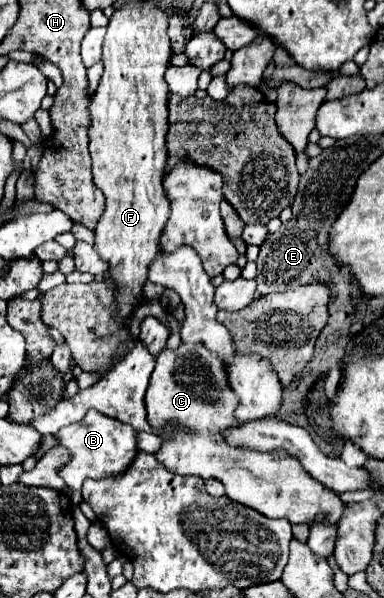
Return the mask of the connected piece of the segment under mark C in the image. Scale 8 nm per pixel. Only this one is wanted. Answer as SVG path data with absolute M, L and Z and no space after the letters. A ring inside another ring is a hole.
M182 342L176 350L164 348L162 354L158 354L156 358L156 368L152 372L144 400L148 410L148 422L152 428L160 432L158 436L162 440L162 448L154 456L168 470L178 474L196 474L200 478L218 478L226 486L226 494L234 502L254 508L268 518L286 518L292 524L312 524L312 520L316 520L318 516L318 490L320 490L320 514L326 516L326 524L336 524L344 514L348 502L340 500L338 492L320 486L316 478L310 478L310 474L306 474L306 470L298 466L298 460L290 458L286 450L256 452L256 450L238 450L236 446L226 446L226 438L222 438L218 430L226 430L226 426L242 426L240 422L234 422L238 396L234 394L234 390L230 390L230 384L226 382L226 362L222 362L218 354L206 350L204 346L194 346L194 342L192 344ZM170 422L178 422L178 428L172 432L166 430Z

